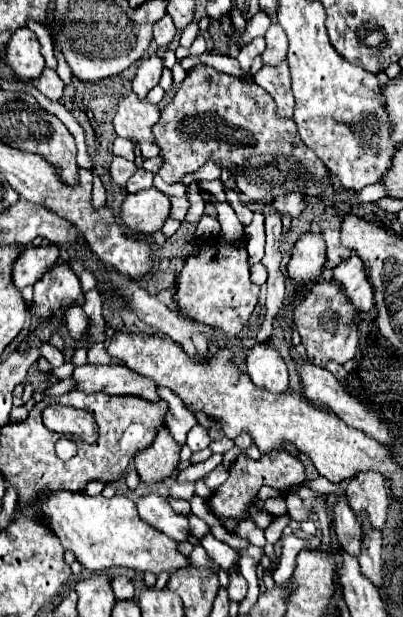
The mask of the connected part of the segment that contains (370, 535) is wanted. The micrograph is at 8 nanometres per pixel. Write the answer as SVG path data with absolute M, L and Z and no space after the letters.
M359 514L357 522L361 524L361 552L359 552L359 564L361 570L371 578L375 586L381 584L383 578L383 560L381 560L381 532L375 530L369 522L367 514Z

